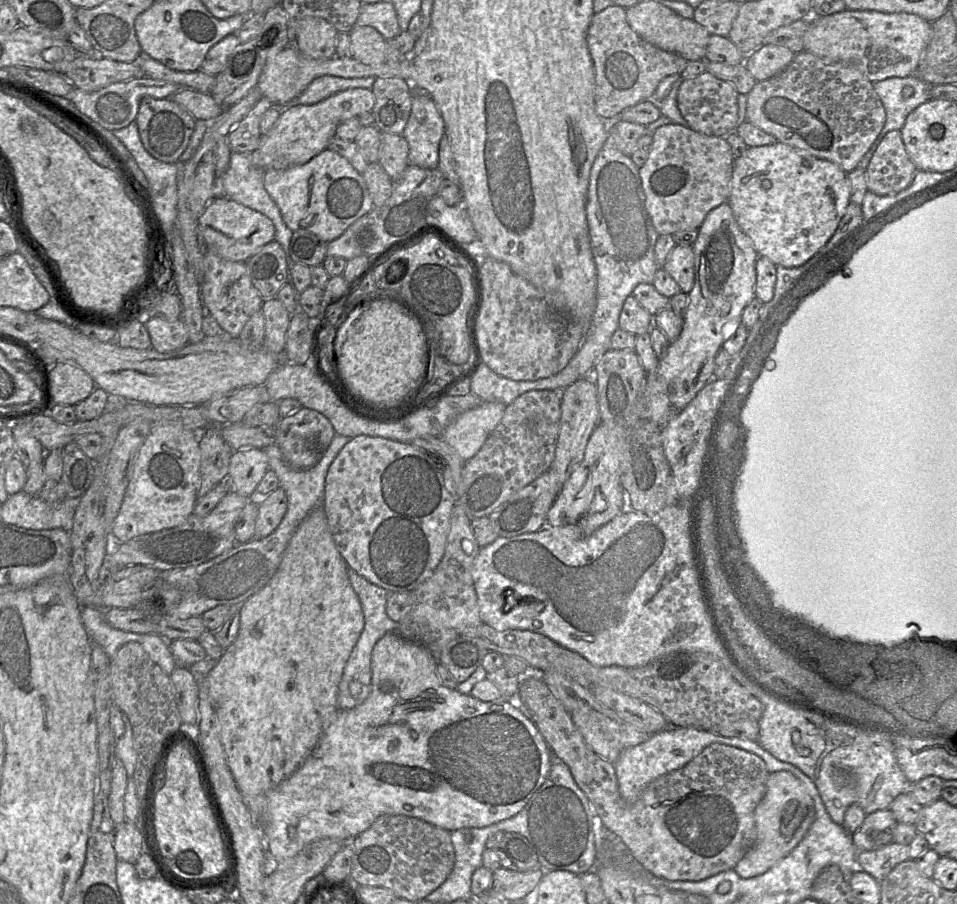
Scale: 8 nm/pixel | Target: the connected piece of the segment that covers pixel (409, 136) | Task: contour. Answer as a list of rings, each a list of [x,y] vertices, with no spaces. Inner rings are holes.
[[[412,86],[411,113],[401,134],[408,143],[408,164],[426,169],[438,167],[439,143],[445,131],[445,124],[432,98],[422,89]]]

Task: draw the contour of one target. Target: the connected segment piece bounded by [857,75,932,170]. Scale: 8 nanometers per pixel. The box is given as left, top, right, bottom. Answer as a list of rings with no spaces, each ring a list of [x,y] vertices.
[[[917,75],[891,77],[873,83],[874,89],[886,112],[884,127],[870,149],[861,159],[857,168],[865,170],[879,144],[892,130],[901,130],[908,115],[921,104],[931,99],[932,84]]]

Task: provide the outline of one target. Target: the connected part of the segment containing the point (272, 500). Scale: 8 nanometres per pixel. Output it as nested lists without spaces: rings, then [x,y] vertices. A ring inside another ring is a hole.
[[[278,487],[267,496],[258,496],[254,491],[249,497],[249,501],[258,505],[254,538],[262,539],[277,528],[286,513],[287,497],[285,491]]]

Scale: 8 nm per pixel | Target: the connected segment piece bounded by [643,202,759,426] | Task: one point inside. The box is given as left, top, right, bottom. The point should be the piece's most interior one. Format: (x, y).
(725, 258)

